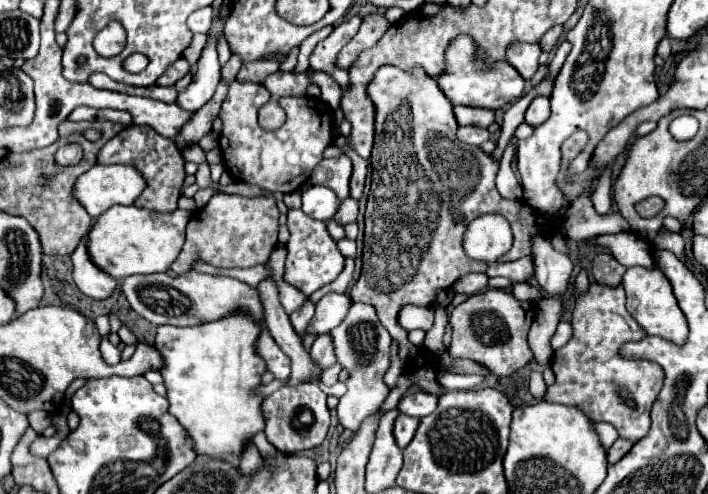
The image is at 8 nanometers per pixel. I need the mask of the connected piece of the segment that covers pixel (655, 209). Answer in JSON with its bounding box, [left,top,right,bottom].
[638,196,664,218]

